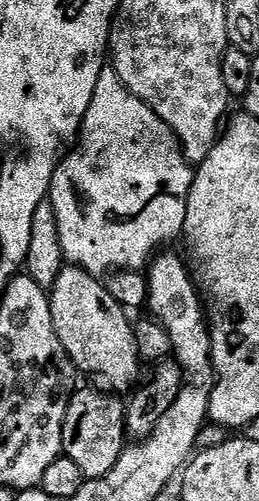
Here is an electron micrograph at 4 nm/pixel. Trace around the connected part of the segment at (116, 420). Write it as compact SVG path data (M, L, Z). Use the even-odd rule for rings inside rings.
M111 392L88 393L84 398L73 400L68 407L66 423L62 431L64 440L63 456L74 459L82 470L85 479L101 477L118 463L126 448L126 430L124 427L125 402L119 401Z

